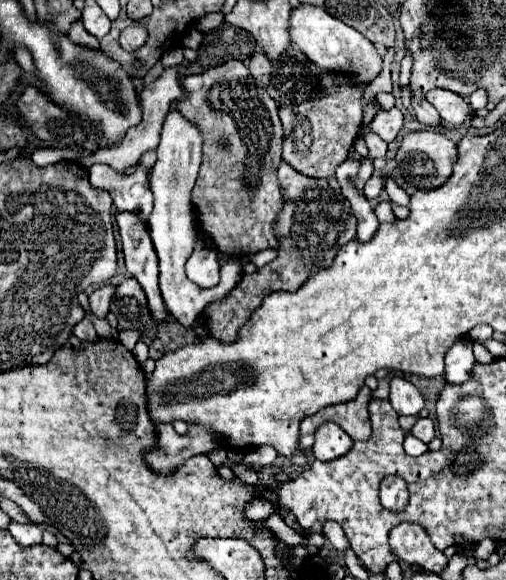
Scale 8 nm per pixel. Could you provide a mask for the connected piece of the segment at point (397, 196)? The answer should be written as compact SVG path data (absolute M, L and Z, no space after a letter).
M388 177L386 179L386 185L384 185L384 189L386 189L386 193L388 193L388 197L390 197L390 201L394 201L394 203L398 203L398 205L406 205L408 203L408 193L402 189L402 187L398 187L396 185L396 181L392 179L392 177Z

